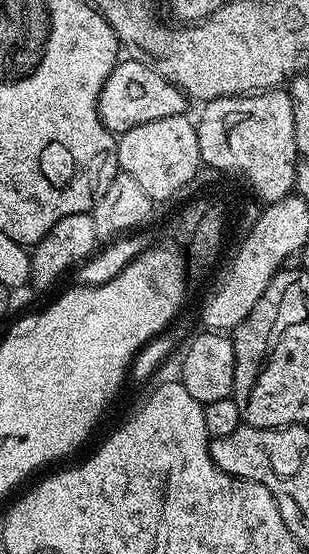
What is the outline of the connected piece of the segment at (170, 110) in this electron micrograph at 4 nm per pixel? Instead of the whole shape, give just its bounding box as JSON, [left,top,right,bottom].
[97,59,187,134]

